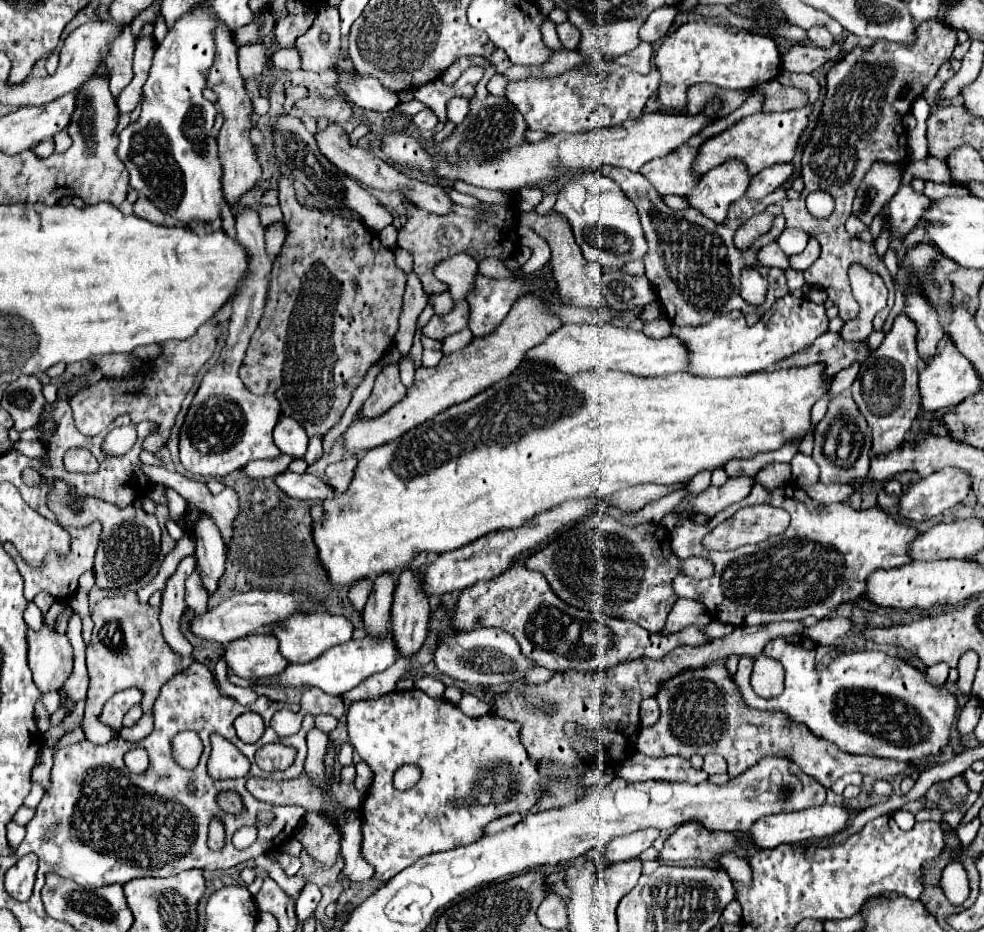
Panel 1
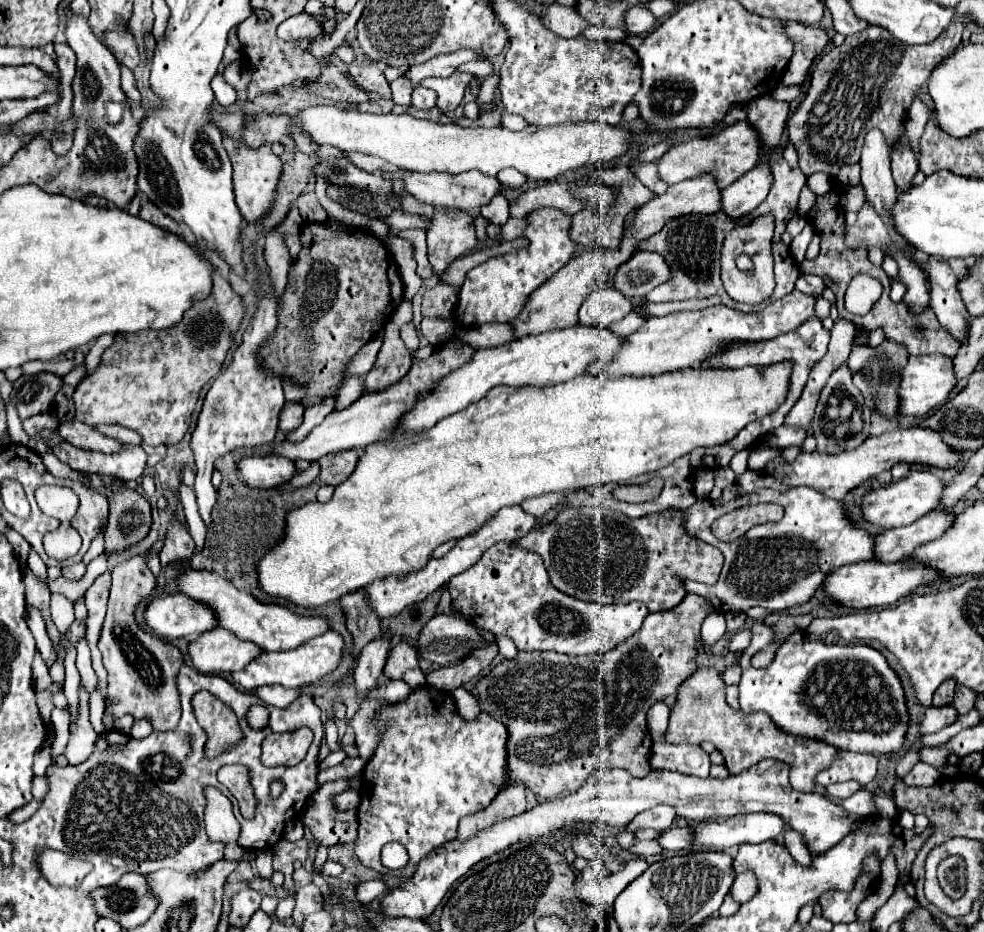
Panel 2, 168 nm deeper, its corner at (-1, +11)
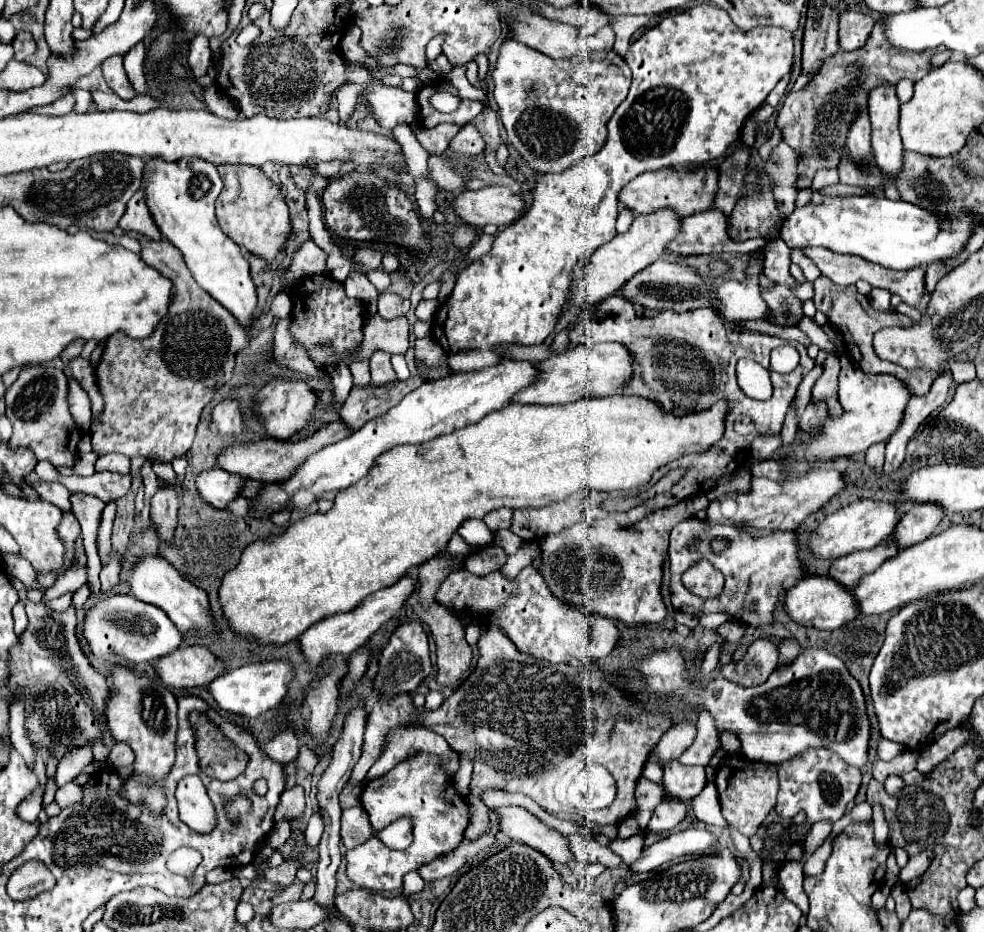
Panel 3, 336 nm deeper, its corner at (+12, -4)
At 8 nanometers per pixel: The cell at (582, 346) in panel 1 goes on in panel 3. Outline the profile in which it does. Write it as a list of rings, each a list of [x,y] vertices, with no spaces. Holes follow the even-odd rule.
[[[503,359],[499,365],[485,367],[481,371],[465,371],[465,373],[453,373],[445,379],[435,379],[419,389],[411,391],[403,397],[403,401],[395,407],[391,407],[385,415],[365,423],[359,431],[355,431],[349,439],[343,439],[341,443],[333,443],[315,455],[311,455],[291,479],[281,483],[269,483],[257,499],[253,499],[253,505],[257,507],[253,517],[267,517],[287,505],[293,505],[297,509],[307,507],[317,501],[327,491],[341,491],[359,479],[363,479],[369,469],[373,467],[375,459],[383,455],[385,451],[391,451],[397,445],[405,443],[423,443],[429,439],[435,439],[437,435],[445,431],[453,431],[457,427],[477,423],[491,411],[499,411],[507,407],[513,397],[523,391],[525,387],[533,385],[539,377],[539,367],[533,361],[509,361]]]

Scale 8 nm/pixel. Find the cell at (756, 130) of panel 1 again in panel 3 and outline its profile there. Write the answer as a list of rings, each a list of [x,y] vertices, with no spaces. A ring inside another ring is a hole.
[[[703,165],[697,169],[677,169],[677,167],[663,167],[659,171],[649,171],[637,175],[633,181],[629,181],[623,189],[619,199],[635,213],[635,215],[647,215],[661,207],[673,207],[681,217],[689,217],[701,211],[711,209],[715,193],[717,193],[717,179],[719,169],[711,165]]]

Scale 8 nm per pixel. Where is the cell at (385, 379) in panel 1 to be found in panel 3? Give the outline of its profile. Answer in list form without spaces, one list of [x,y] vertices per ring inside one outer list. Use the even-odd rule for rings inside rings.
[[[385,351],[373,353],[373,357],[369,359],[369,367],[371,367],[371,385],[373,387],[381,387],[381,385],[387,385],[397,379],[395,371],[391,367],[391,355]]]

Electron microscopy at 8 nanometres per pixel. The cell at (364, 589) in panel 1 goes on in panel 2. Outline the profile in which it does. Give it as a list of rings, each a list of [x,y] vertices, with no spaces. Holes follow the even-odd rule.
[[[364,590],[342,596],[340,598],[340,608],[346,616],[346,628],[352,634],[352,640],[354,640],[352,658],[358,660],[358,652],[362,652],[362,648],[370,640],[376,640],[380,636],[380,620],[366,606]]]

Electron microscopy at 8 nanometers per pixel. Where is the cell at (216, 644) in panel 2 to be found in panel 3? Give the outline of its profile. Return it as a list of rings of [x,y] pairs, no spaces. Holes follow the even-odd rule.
[[[201,645],[179,647],[177,651],[161,657],[157,663],[157,675],[173,689],[203,687],[223,673],[223,661]]]

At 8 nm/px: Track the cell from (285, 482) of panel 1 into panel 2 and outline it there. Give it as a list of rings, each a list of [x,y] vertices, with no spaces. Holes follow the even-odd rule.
[[[246,456],[238,462],[238,480],[250,488],[272,488],[296,474],[292,460],[282,456]]]

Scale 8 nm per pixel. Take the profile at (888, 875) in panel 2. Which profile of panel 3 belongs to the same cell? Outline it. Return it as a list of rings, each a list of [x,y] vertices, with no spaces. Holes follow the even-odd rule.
[[[873,807],[873,827],[875,827],[875,841],[877,845],[885,845],[887,843],[887,823],[885,817],[881,815],[881,807]]]

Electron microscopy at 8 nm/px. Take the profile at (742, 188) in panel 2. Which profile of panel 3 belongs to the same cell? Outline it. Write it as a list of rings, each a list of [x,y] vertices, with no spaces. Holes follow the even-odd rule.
[[[709,209],[691,217],[683,219],[683,227],[681,233],[677,235],[677,239],[673,239],[667,247],[669,253],[677,253],[677,255],[715,255],[715,253],[751,253],[755,252],[766,245],[765,239],[758,237],[749,239],[745,242],[735,242],[729,235],[729,215],[725,215],[719,209]]]

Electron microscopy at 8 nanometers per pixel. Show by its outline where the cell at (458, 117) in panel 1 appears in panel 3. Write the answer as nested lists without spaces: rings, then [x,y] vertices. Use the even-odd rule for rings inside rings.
[[[463,125],[451,143],[455,155],[481,155],[485,141],[473,125]]]

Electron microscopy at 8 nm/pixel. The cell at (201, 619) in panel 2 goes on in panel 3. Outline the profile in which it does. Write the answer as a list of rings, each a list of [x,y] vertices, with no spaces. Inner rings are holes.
[[[111,595],[101,599],[89,611],[83,635],[87,637],[91,651],[99,659],[109,659],[109,651],[113,651],[133,663],[145,663],[169,655],[181,645],[183,639],[181,631],[169,621],[169,617],[161,609],[147,605],[131,595]]]

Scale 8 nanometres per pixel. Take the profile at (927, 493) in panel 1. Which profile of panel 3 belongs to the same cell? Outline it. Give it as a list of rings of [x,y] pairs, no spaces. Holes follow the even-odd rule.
[[[855,501],[831,515],[827,515],[827,519],[813,531],[809,545],[815,553],[815,557],[821,559],[837,559],[843,555],[849,555],[853,551],[861,551],[861,549],[873,549],[879,543],[887,541],[897,523],[901,521],[899,509],[895,503],[883,503],[883,501]]]

